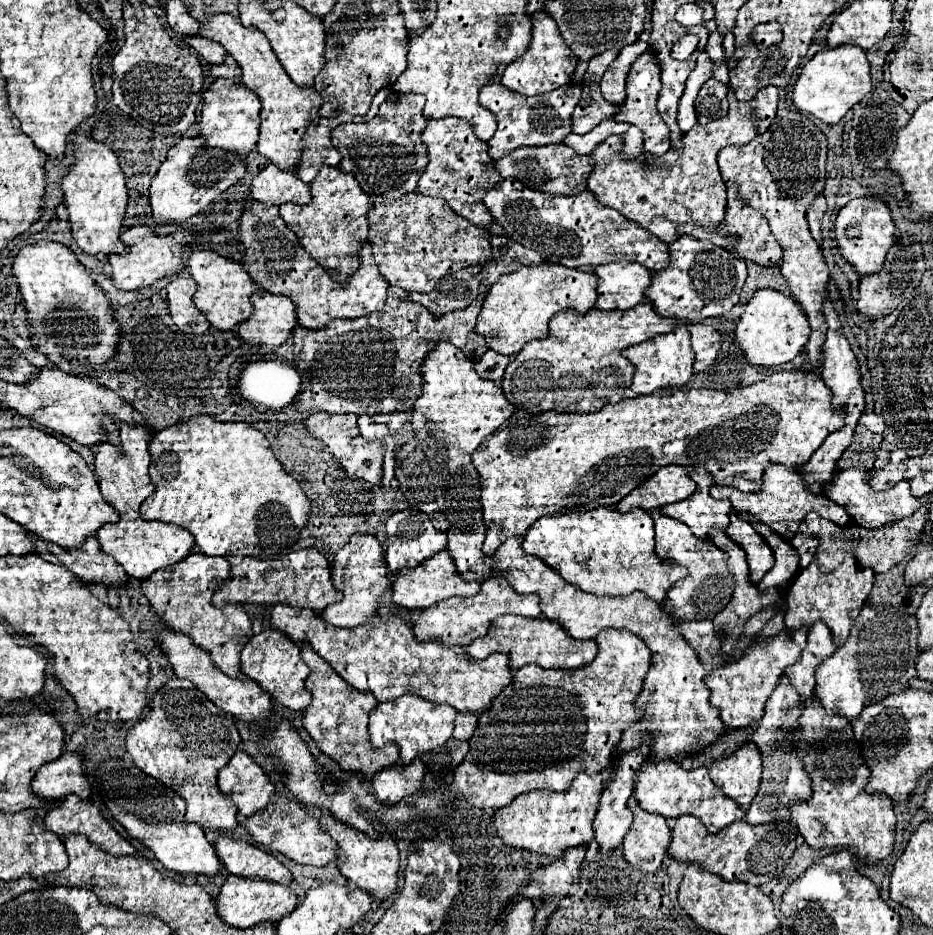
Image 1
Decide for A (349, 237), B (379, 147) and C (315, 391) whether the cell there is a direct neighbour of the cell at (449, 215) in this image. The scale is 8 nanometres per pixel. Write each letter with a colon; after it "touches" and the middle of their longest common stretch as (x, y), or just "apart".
A: touches (367, 218)
B: touches (393, 197)
C: touches (399, 287)

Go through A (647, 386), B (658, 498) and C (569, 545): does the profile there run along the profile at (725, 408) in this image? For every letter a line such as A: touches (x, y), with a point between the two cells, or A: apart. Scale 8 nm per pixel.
A: touches (660, 389)
B: touches (648, 478)
C: touches (563, 509)

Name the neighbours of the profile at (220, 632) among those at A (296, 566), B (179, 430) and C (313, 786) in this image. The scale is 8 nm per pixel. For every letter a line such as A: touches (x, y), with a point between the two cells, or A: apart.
A: touches (220, 587)
B: touches (217, 555)
C: apart

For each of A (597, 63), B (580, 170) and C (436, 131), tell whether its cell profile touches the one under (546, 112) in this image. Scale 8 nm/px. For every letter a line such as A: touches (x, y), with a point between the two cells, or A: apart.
A: touches (575, 106)
B: touches (526, 145)
C: touches (487, 151)

